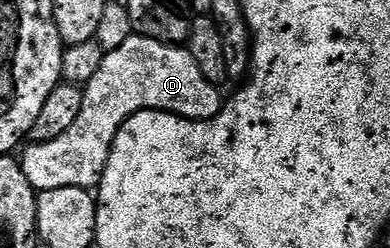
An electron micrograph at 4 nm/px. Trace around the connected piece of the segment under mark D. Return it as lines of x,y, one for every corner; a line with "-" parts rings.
135,33
128,41
124,41
124,45
120,45
120,49
106,52
96,77
92,77
92,81
85,84
80,117
76,117
72,129
47,143
30,143
27,151
20,155
24,177
28,177
35,192
65,187
97,188
116,133
128,117
141,111
168,111
171,115
181,115
184,119
214,119
221,113
224,102
224,95
218,91
221,90
210,83
204,73
200,73
200,65
192,61
185,46
161,43

